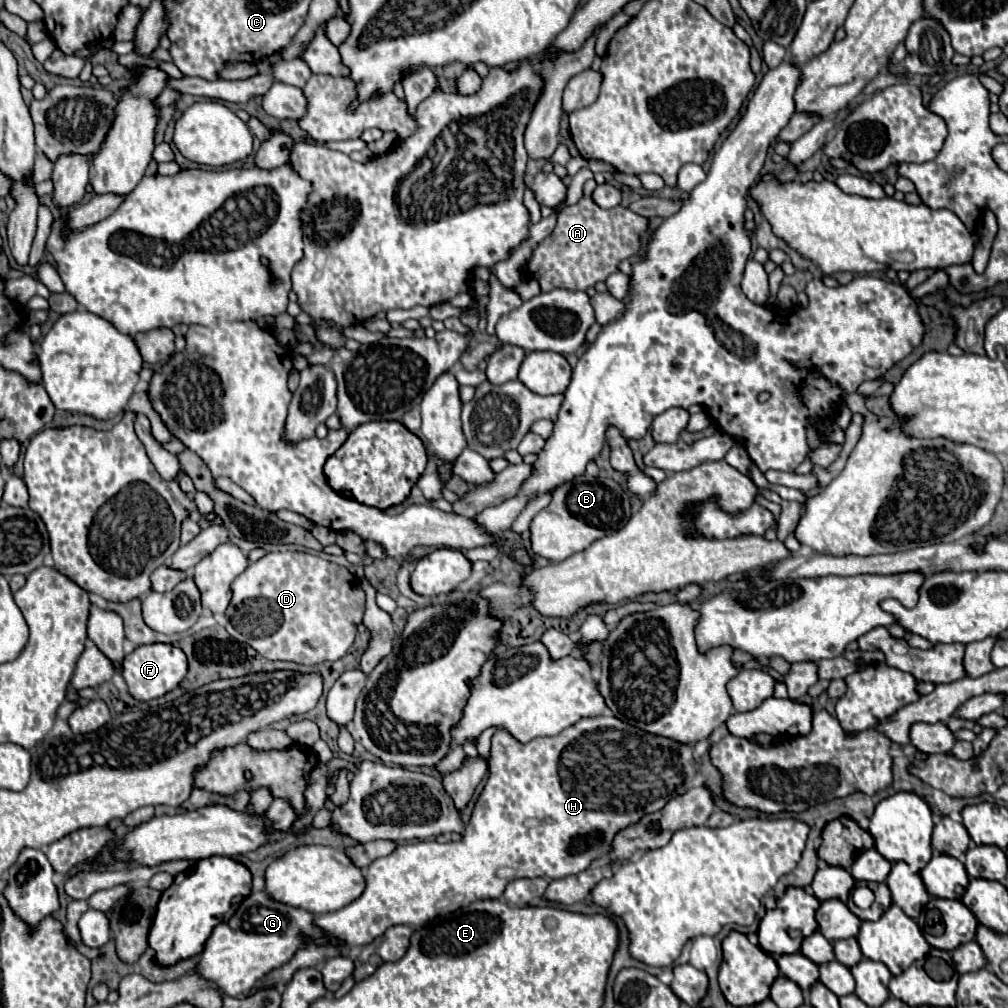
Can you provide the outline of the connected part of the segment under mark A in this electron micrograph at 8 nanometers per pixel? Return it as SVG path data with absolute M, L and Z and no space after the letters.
M594 179L586 181L584 197L576 205L564 207L558 215L556 229L532 249L532 255L524 265L524 273L526 277L538 281L542 291L558 287L586 291L598 281L606 281L612 273L618 273L620 261L640 251L640 237L648 229L648 219L622 205L614 209L598 207L592 203L594 187Z

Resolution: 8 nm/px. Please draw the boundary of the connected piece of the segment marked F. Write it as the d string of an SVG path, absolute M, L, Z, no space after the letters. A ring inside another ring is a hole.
M166 643L140 645L132 653L128 653L122 661L122 675L128 685L128 691L140 701L150 701L150 699L162 697L164 693L178 687L178 683L186 675L186 669L188 669L188 663L186 663L184 651L174 645L166 645Z

